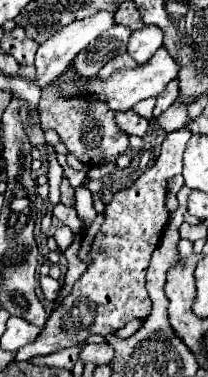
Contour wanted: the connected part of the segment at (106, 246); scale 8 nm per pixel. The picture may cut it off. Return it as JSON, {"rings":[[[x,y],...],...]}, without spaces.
{"rings":[[[186,126],[168,132],[156,164],[140,174],[128,188],[116,192],[114,198],[106,204],[106,220],[88,250],[88,270],[74,284],[72,292],[64,298],[60,308],[52,312],[38,338],[18,350],[16,360],[28,360],[38,354],[44,356],[58,352],[62,348],[86,342],[86,338],[92,334],[114,334],[134,318],[148,318],[150,298],[146,294],[144,276],[150,264],[150,256],[170,220],[170,210],[166,208],[167,182],[182,173],[183,154],[190,136],[192,132]]]}

